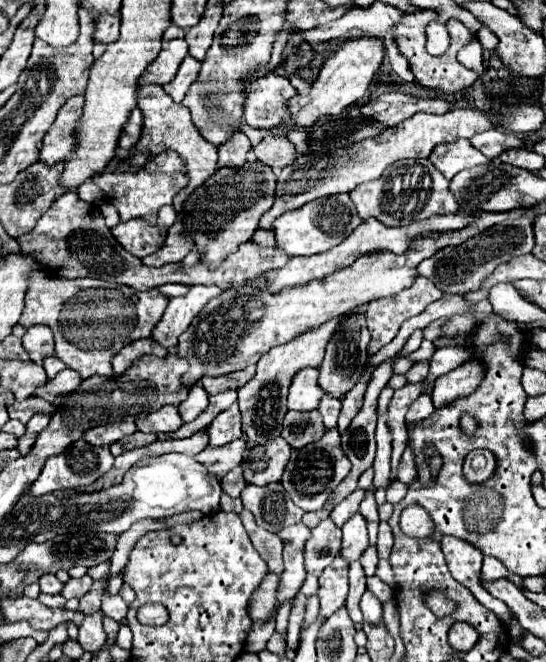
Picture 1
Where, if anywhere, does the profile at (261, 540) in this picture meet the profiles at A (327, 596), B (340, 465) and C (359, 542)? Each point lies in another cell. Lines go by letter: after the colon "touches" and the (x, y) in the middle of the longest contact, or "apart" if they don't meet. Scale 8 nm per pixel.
A: apart
B: apart
C: apart

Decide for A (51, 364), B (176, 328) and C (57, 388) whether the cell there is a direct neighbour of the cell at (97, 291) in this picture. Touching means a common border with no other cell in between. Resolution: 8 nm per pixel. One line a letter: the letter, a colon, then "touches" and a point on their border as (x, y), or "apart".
A: touches (60, 359)
B: touches (165, 309)
C: touches (76, 371)

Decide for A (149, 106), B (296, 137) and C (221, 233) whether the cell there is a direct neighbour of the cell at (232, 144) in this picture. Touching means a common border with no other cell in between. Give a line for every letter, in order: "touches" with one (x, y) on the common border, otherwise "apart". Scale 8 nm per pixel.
A: touches (217, 156)
B: apart
C: touches (229, 166)

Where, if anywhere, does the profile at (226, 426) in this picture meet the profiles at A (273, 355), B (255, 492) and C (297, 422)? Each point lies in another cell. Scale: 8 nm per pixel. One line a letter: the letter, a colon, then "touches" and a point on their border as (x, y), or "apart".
A: touches (241, 418)
B: apart
C: apart

